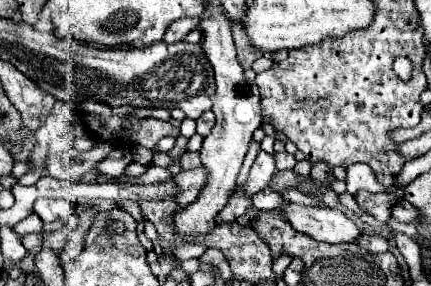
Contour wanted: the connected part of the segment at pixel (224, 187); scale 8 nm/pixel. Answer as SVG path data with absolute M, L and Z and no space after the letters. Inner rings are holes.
M226 16L204 18L200 22L200 28L204 30L204 38L200 44L214 68L214 78L216 78L216 94L212 98L212 112L216 114L216 126L204 138L204 144L200 150L202 164L210 172L208 184L194 204L182 208L176 214L176 232L180 236L206 234L214 228L214 218L226 206L230 190L236 184L236 176L238 176L242 160L246 156L248 142L252 140L254 130L260 128L260 124L262 124L260 92L258 92L256 82L248 82L244 78L244 70L236 60L236 48L234 48L232 34L230 34L230 20Z

